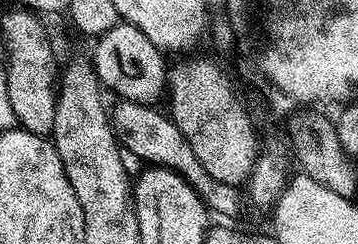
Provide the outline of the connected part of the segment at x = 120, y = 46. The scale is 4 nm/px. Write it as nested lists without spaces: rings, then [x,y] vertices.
[[[120,24],[109,28],[109,32],[98,35],[96,42],[99,43],[95,46],[95,58],[93,57],[95,75],[108,91],[116,90],[118,97],[124,102],[140,102],[146,106],[158,103],[159,96],[165,92],[168,69],[163,66],[164,51],[158,50],[149,40],[149,36],[145,36],[145,32],[135,26]]]

